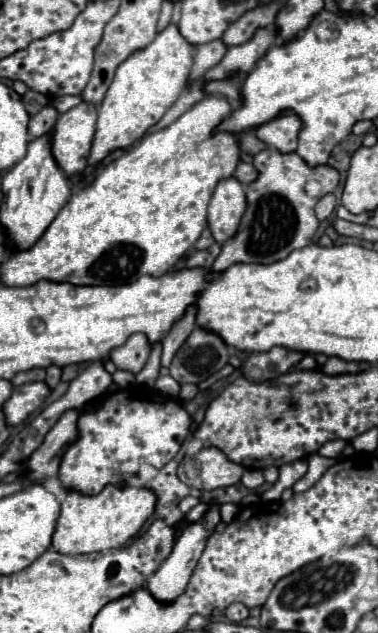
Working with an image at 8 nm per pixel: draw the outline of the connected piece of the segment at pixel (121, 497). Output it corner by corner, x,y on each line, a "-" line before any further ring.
106,485
102,493
92,497
70,491
62,501
62,511
52,535
52,549
64,555
84,555
124,547
132,537
138,535
144,521
154,513
154,505
154,493
144,487
126,485
124,489
118,489
114,485

